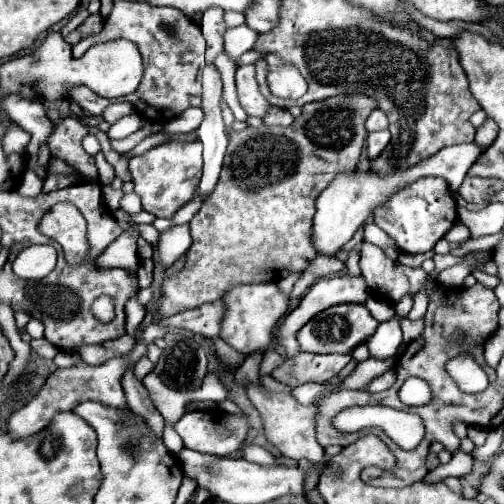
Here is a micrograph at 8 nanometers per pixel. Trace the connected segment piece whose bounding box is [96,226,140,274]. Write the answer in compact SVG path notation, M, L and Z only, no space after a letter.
M132 226L128 232L124 232L118 240L114 240L106 252L96 259L99 268L124 268L128 272L136 272L138 268L138 254L136 254L136 228Z

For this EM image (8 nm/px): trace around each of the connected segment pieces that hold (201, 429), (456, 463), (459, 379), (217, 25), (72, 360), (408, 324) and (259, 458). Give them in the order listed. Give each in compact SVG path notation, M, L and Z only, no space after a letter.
M188 412L180 418L180 422L174 426L174 430L180 434L186 448L204 452L204 454L216 454L216 456L232 456L238 454L242 444L248 438L250 420L246 414L228 414L228 412Z
M462 450L454 452L452 454L450 462L448 464L440 464L438 468L430 470L424 478L424 482L440 482L442 478L456 477L462 478L466 474L470 474L473 466L473 457Z
M460 354L448 362L448 374L460 386L462 392L476 394L488 388L488 376L484 370L466 354Z
M208 8L202 16L202 22L200 22L200 28L202 28L202 34L206 38L206 62L212 62L214 56L222 50L222 34L226 30L224 22L222 22L222 12L220 8Z
M58 352L54 358L54 363L57 367L68 368L77 363L79 355L77 353Z
M404 318L401 320L401 329L403 332L403 342L409 344L416 339L416 336L420 336L420 332L423 332L424 329L424 320L412 320Z
M244 444L242 448L242 458L246 458L248 462L254 462L254 464L264 464L264 466L272 466L272 464L278 464L278 460L262 446L254 446L254 444Z

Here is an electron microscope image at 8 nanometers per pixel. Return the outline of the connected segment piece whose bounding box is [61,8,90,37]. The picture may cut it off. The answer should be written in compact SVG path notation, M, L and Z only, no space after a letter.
M86 8L78 10L71 18L66 26L62 29L61 34L66 37L69 33L76 30L89 16L89 12Z

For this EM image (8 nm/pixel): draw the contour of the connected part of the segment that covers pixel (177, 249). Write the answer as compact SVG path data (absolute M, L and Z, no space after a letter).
M188 224L184 226L172 226L170 230L160 232L158 240L158 254L160 254L160 264L170 268L182 254L186 254L192 244Z

